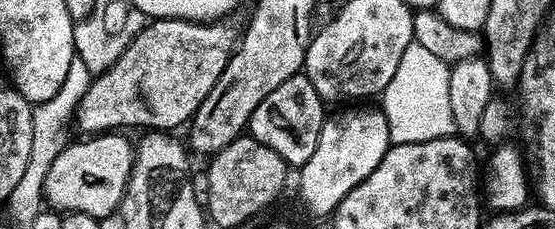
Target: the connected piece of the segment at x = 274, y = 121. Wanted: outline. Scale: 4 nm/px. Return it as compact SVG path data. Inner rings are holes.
M305 73L293 74L280 88L268 92L264 100L252 112L248 127L249 137L262 142L272 152L276 152L286 161L287 167L300 168L316 152L316 144L320 140L320 132L324 121L324 103L316 88Z

